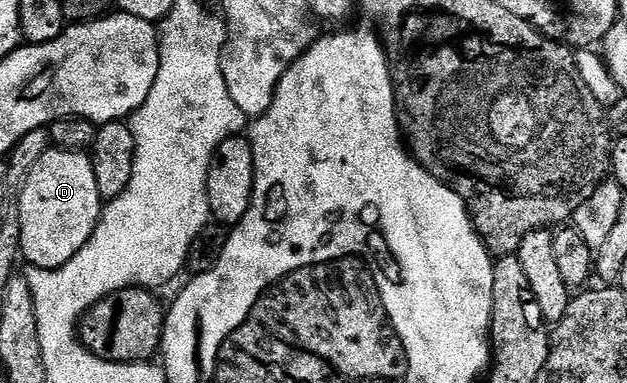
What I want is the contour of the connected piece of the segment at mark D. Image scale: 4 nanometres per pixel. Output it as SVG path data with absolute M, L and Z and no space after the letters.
M54 148L46 152L28 174L20 189L16 215L20 222L21 255L35 268L59 268L86 245L102 216L104 201L96 190L93 159L85 151L67 152Z

